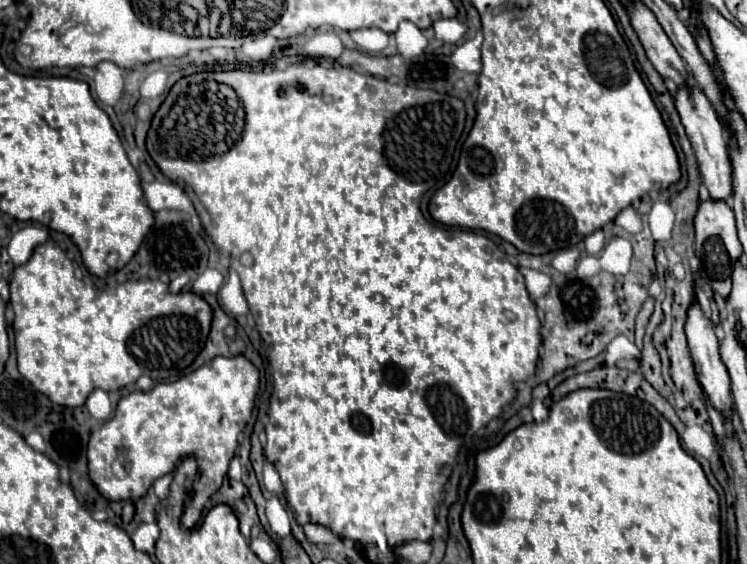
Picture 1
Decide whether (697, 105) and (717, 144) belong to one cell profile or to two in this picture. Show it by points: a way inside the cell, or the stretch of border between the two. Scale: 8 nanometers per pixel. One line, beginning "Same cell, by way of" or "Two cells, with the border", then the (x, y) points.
Same cell, by way of (714, 137)

